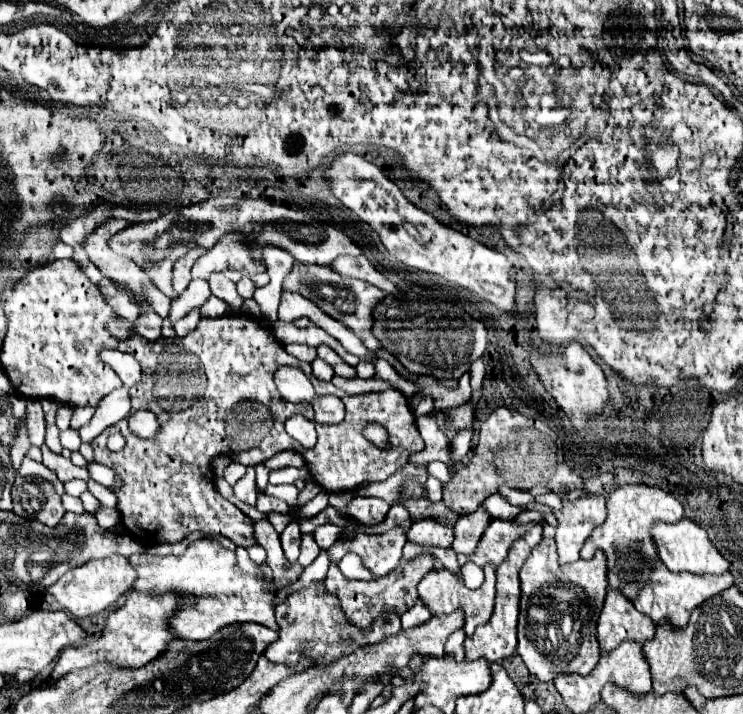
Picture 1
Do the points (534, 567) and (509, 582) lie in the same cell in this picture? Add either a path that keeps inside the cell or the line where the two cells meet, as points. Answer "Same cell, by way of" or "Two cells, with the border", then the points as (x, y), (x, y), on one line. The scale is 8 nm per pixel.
Two cells, with the border (516, 651), (518, 646), (517, 632), (521, 599), (521, 579), (519, 574), (521, 567), (527, 561), (532, 550), (544, 537)

